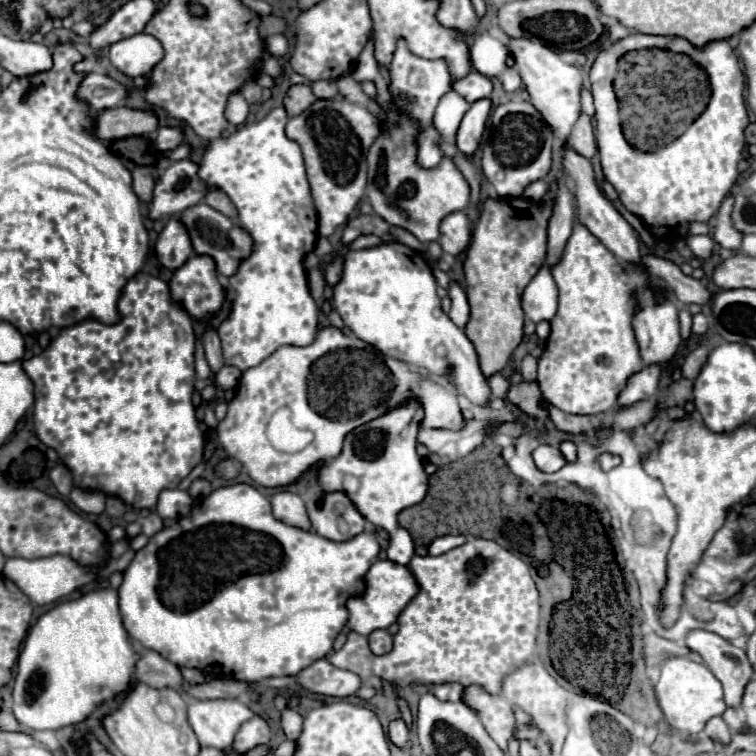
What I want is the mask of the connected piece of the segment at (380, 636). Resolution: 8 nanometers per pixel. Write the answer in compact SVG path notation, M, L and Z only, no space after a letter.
M380 630L380 632L370 634L368 642L370 642L370 650L374 654L384 654L384 652L390 652L390 648L392 648L392 636L388 634L388 630Z

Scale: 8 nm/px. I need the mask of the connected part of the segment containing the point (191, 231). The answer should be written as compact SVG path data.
M200 202L196 206L186 208L184 212L178 214L178 220L184 224L184 228L188 230L188 236L192 240L192 248L196 254L200 256L210 256L216 262L216 272L222 276L230 276L234 274L234 270L238 268L238 262L242 262L242 258L248 258L250 250L252 250L252 242L250 236L228 216L220 214L218 210L210 208L208 204Z

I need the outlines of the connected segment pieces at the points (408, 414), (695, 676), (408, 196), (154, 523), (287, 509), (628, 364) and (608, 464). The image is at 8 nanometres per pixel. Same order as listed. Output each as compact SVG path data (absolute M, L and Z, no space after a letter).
M412 398L402 406L388 410L386 414L374 418L372 422L356 428L344 440L342 454L330 464L322 466L318 484L322 490L342 490L358 506L362 516L388 532L388 560L406 566L414 552L416 544L408 530L404 530L396 516L400 510L418 504L428 490L428 476L422 466L422 458L416 454L416 436L424 420L422 404Z
M690 658L664 660L660 666L660 678L654 686L654 692L666 722L672 728L690 734L698 734L712 716L720 716L726 710L722 684L718 682L718 678L704 664L696 664Z
M394 126L384 130L368 152L366 194L380 218L384 218L390 226L412 232L420 242L428 244L438 238L438 226L444 216L456 210L466 210L470 202L470 186L448 156L444 156L440 166L434 170L422 170L416 166L414 158L414 134L410 128Z
M150 512L144 520L142 520L142 534L146 536L154 536L158 530L162 530L164 524L162 524L162 518L156 514L156 512Z
M278 492L270 498L270 502L272 502L274 518L278 518L280 522L286 522L288 526L300 528L300 530L312 530L304 500L298 494Z
M574 224L572 236L564 246L560 262L552 266L552 276L560 290L560 296L558 312L550 320L546 350L538 358L540 390L552 406L568 414L600 414L612 410L614 398L626 384L626 378L630 378L630 374L642 366L634 330L630 326L634 314L634 300L630 294L634 292L636 278L634 274L626 274L626 270L622 270L622 262L598 238L594 238L584 226L578 224Z
M604 452L604 454L600 454L600 456L596 458L596 462L600 464L602 470L610 470L610 468L614 468L614 466L620 464L620 456L614 456L614 454L610 454L610 452Z

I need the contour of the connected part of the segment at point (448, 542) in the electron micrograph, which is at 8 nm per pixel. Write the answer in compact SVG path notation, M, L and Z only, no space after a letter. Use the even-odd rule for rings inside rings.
M440 536L440 538L434 538L432 544L428 546L428 554L432 554L432 556L444 554L444 552L452 550L454 546L460 546L462 542L466 542L466 536Z

